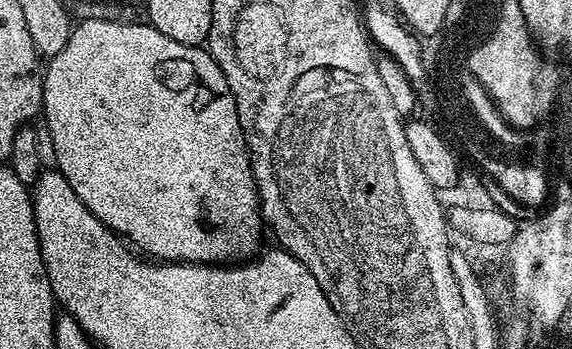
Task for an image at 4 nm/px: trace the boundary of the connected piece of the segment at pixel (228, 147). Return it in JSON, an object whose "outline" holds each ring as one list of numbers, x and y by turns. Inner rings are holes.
{"outline":[[100,18,82,19,72,29,65,48,57,52,46,63,42,71,43,104,41,118,53,136,54,151,57,154,57,169,69,180,69,188,77,192,81,204,97,216,103,225,122,236,132,247,138,248,144,255,164,262,205,262,208,264,239,264,250,260,260,253,259,241,265,234,263,215,259,213,259,193,255,187,255,177,251,171,251,154,247,151,245,136,241,132,241,120,229,92,229,84,221,68,213,61,206,49,198,46,177,44,169,40,157,28,142,21,110,22]]}

